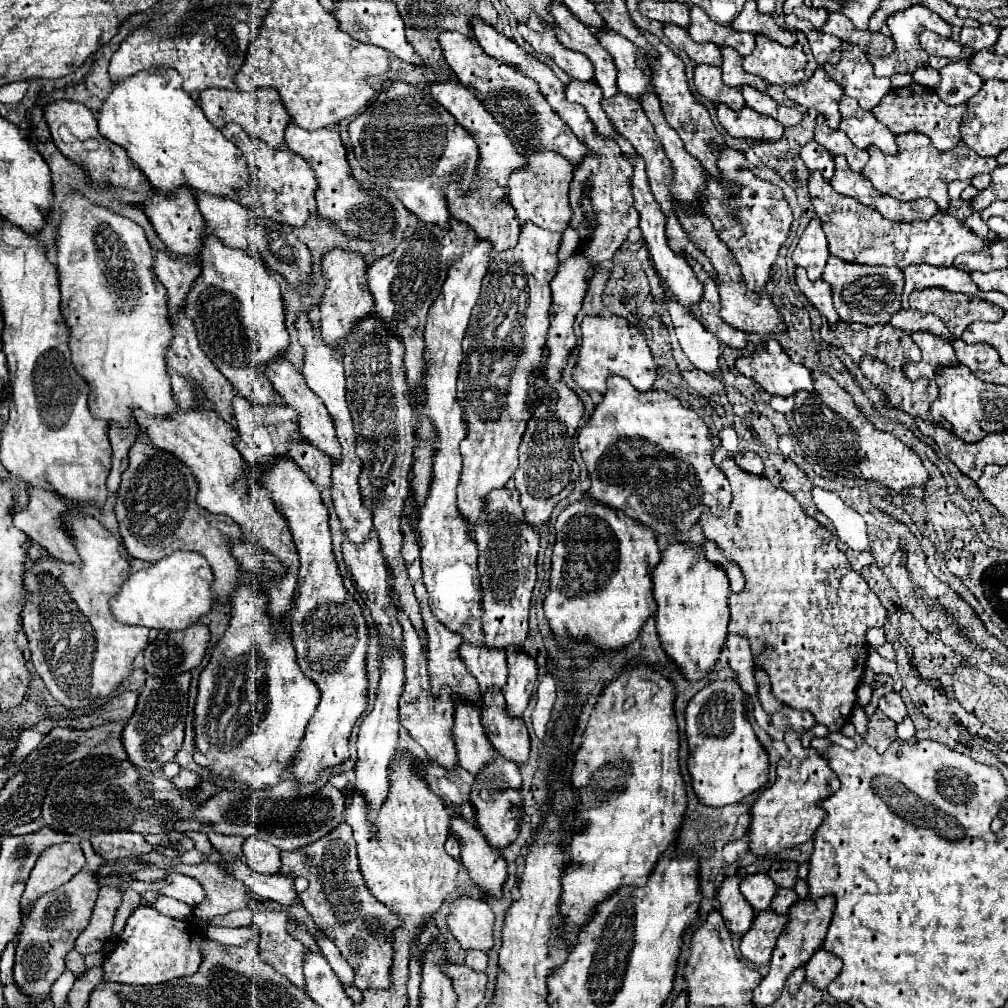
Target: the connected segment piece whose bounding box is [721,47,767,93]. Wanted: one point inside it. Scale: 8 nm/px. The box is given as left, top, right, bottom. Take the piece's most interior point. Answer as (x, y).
(733, 74)

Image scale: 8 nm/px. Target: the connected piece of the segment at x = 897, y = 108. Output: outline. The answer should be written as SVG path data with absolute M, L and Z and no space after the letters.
M917 83L905 87L905 89L893 89L891 93L887 93L883 97L883 101L873 109L873 115L883 121L895 135L899 133L907 133L907 131L917 131L923 133L931 139L931 143L939 149L939 151L947 151L951 147L955 147L961 141L961 133L959 133L959 125L961 125L961 117L965 113L965 105L957 105L957 107L949 107L945 105L929 87L921 87Z

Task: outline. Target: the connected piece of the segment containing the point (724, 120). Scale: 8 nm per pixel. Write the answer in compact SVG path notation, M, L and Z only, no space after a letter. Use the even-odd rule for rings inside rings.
M717 105L717 119L731 137L777 141L783 135L781 123L775 123L775 119L767 115L759 115L749 107L743 107L741 111L731 111L727 105Z

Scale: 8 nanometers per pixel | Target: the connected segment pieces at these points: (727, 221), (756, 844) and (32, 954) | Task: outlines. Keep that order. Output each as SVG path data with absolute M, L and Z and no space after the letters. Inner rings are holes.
M711 145L711 149L719 157L717 167L721 171L721 177L717 179L713 175L707 175L707 185L703 187L703 191L699 191L699 205L713 223L719 239L737 259L747 289L761 293L765 291L771 265L775 263L781 245L788 238L793 221L791 207L777 185L763 181L749 171L743 153L729 147L717 149L715 145ZM731 185L735 187L735 191L731 191Z
M787 729L785 743L789 753L777 765L777 781L765 789L751 807L751 825L749 825L749 851L757 857L777 855L779 851L797 847L813 837L825 811L817 807L821 799L839 789L839 777L831 771L829 763L821 759L815 749L803 749L799 735L793 729Z
M79 871L63 887L39 897L35 907L21 923L17 957L15 957L15 983L27 995L43 1001L51 997L51 987L65 971L65 957L75 947L75 939L87 929L95 901L97 901L97 879L89 871Z

